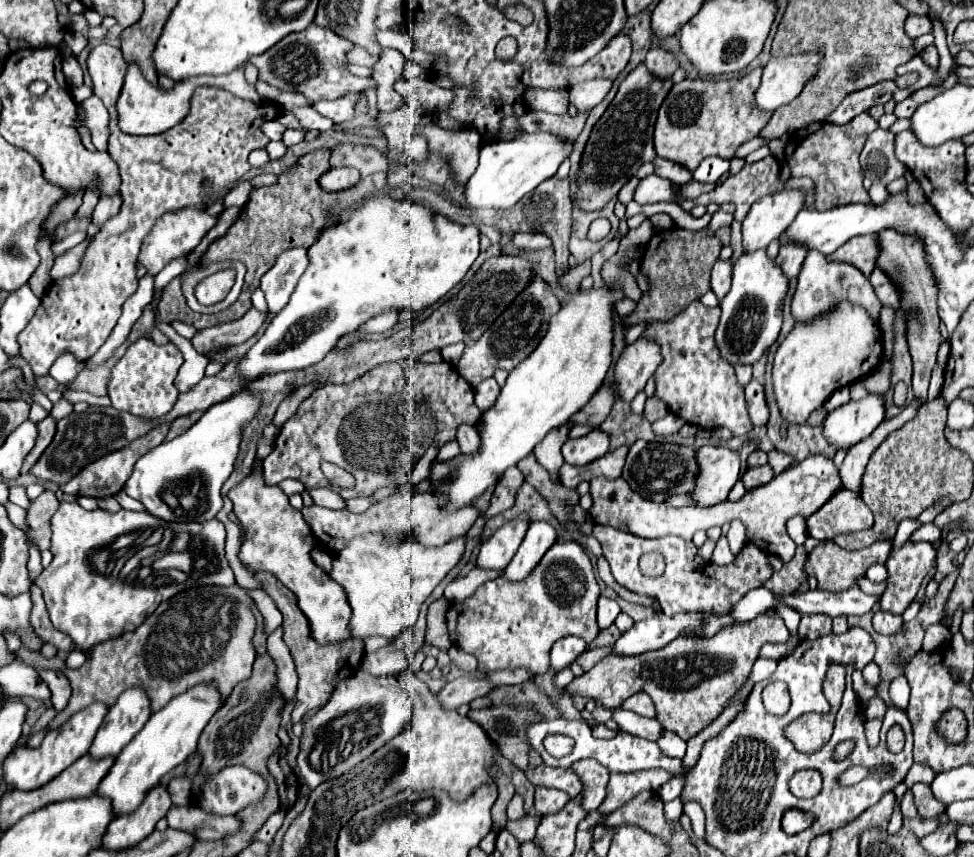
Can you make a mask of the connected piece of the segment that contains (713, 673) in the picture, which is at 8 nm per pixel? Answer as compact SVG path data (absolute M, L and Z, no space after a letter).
M778 614L760 616L760 620L752 620L752 624L724 626L712 638L680 638L656 652L638 656L608 654L582 678L574 678L566 690L570 694L594 698L604 708L620 708L626 698L646 692L656 704L658 722L682 740L690 740L714 722L730 704L734 694L746 684L760 648L766 642L780 644L788 638L790 634Z

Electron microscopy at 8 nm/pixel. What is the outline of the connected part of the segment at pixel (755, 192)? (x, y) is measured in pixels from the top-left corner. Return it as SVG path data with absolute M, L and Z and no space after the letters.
M768 156L768 158L764 158L764 160L760 160L760 162L756 162L756 164L746 164L736 176L728 176L720 186L716 186L712 192L706 192L706 194L700 194L698 198L694 198L694 200L690 200L690 198L684 198L682 194L680 194L680 190L678 190L678 186L676 184L672 184L674 186L674 194L676 194L676 204L678 206L682 206L684 210L690 210L690 208L694 208L694 206L698 206L698 204L704 204L704 206L708 206L708 204L724 204L724 202L732 202L734 206L736 206L736 212L734 212L734 218L736 220L744 220L744 216L748 214L748 210L750 210L750 206L758 200L758 198L762 198L762 196L768 196L768 194L772 194L772 192L778 192L778 190L792 190L792 188L806 188L806 206L808 208L812 208L812 200L814 200L814 188L812 188L812 180L808 180L808 178L788 178L788 180L784 180L782 182L782 178L780 178L780 162L774 158L774 156Z

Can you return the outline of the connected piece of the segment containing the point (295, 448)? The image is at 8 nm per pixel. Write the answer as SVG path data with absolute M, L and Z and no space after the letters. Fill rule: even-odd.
M408 360L384 362L384 364L376 366L372 372L366 372L364 376L360 376L360 378L348 382L348 384L324 384L324 386L320 386L318 390L314 390L314 392L300 404L298 412L282 426L280 436L278 436L276 442L274 442L272 454L264 460L264 476L266 476L268 484L280 484L280 482L286 480L286 478L296 478L296 480L300 480L300 482L306 486L306 490L312 490L312 488L316 488L316 486L326 486L326 488L336 490L336 492L338 492L342 498L346 498L346 500L348 500L348 498L356 498L356 496L370 496L370 494L372 494L374 490L378 490L378 488L406 484L406 482L410 480L410 476L412 476L412 470L414 470L416 462L428 452L428 448L440 450L440 446L444 446L446 442L456 440L456 432L458 432L458 426L460 426L460 424L476 424L478 420L480 420L480 410L478 410L476 404L474 404L474 390L472 390L472 386L470 386L470 384L456 372L456 368L450 366L448 362L440 362L440 364L420 364L420 362L408 362ZM422 388L436 388L436 402L422 402L422 392L424 392ZM322 462L332 462L332 464L336 464L336 466L348 470L348 472L356 478L354 488L336 488L336 486L332 486L332 484L324 478L324 474L322 474L322 470L320 470L320 464L322 464Z

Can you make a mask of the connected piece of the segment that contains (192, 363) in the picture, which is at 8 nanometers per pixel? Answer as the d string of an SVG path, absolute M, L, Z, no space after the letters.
M157 322L156 327L168 336L182 350L182 354L184 354L184 364L182 364L182 368L180 368L174 384L180 392L188 392L196 382L200 382L204 378L208 360L194 350L194 346L192 346L190 340L178 336L178 333L171 325Z

